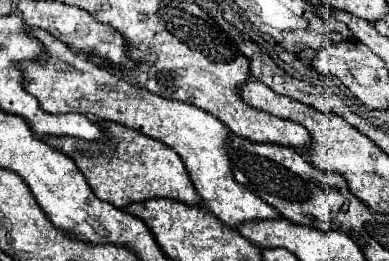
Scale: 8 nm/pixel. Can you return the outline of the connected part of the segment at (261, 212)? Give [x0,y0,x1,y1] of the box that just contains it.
[25,29,281,229]

